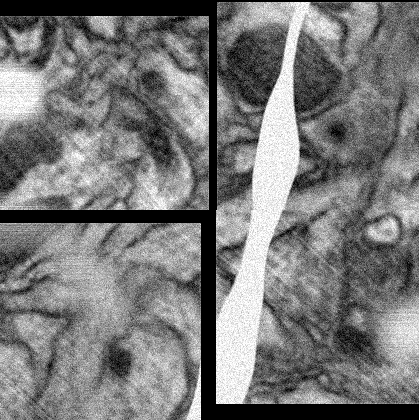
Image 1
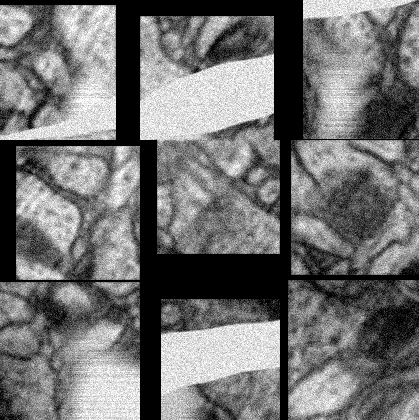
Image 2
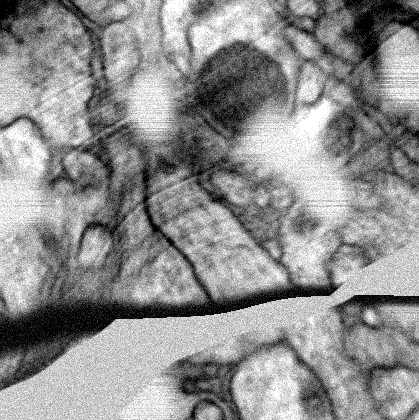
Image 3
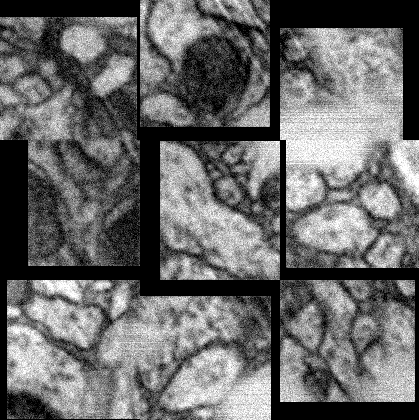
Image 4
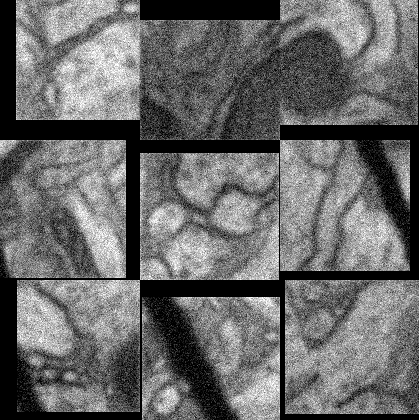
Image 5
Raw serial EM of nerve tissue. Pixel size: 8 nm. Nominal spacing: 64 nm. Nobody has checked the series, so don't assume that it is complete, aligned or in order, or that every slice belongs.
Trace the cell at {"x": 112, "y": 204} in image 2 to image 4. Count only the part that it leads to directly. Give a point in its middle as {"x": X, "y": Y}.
{"x": 111, "y": 346}

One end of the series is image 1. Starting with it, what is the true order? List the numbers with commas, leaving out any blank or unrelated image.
1, 3, 5, 4, 2

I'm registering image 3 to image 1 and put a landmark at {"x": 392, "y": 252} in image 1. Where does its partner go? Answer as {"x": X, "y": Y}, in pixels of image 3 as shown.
{"x": 81, "y": 274}

